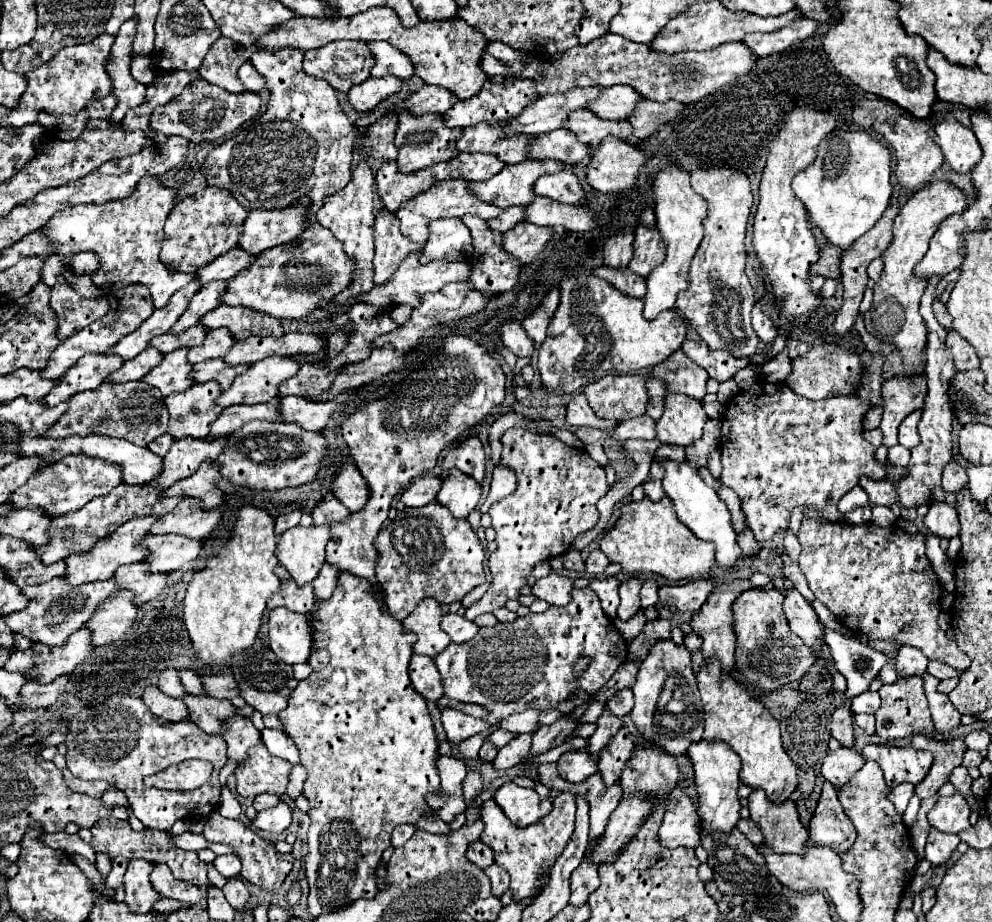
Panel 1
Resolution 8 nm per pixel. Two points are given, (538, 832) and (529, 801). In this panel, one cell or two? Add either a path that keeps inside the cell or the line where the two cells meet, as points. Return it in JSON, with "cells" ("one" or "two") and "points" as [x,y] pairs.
{"cells":"two","points":[[504,813],[507,815],[508,820],[511,820],[512,824],[519,827],[528,827],[551,813],[553,810],[552,800]]}

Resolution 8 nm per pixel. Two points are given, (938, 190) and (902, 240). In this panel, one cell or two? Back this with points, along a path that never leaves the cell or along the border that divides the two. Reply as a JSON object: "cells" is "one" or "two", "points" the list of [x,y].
{"cells":"one","points":[[932,205],[901,233]]}

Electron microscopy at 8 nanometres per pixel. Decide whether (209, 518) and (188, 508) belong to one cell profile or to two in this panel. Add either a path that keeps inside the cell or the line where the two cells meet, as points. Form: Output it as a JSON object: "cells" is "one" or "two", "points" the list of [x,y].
{"cells":"one","points":[[188,529]]}

